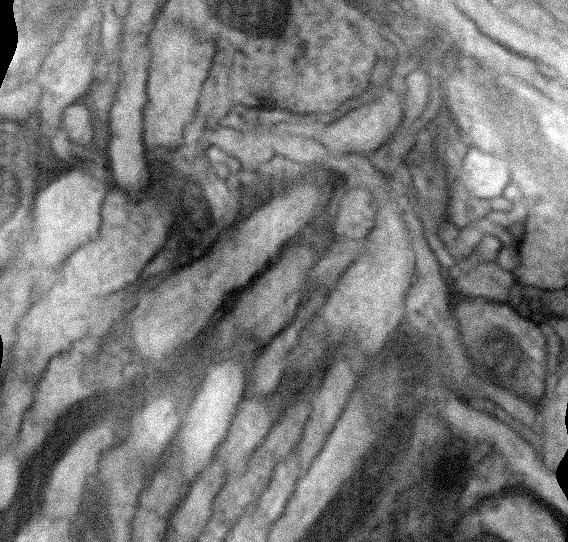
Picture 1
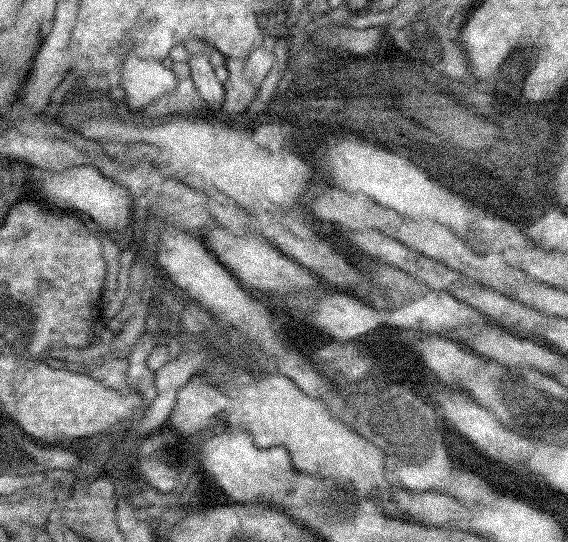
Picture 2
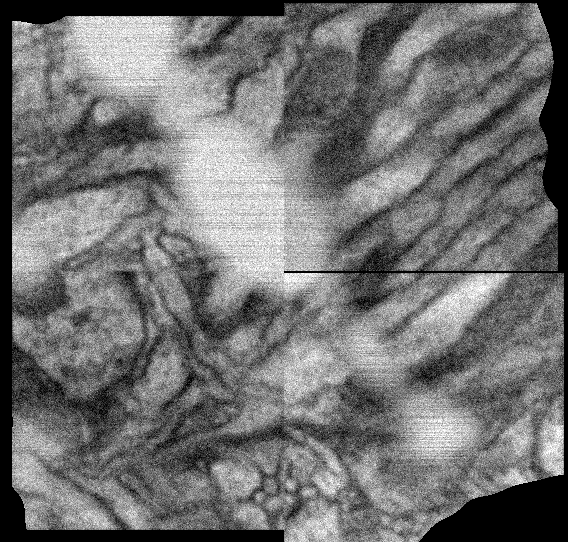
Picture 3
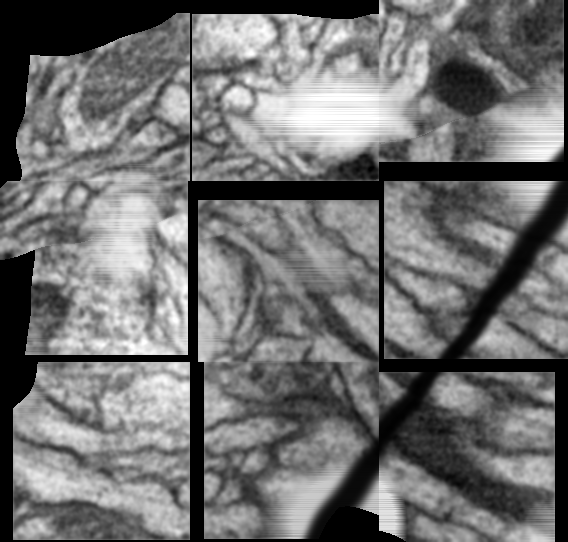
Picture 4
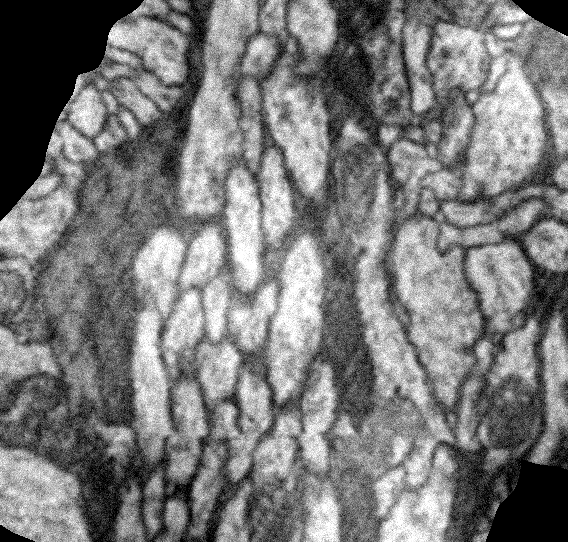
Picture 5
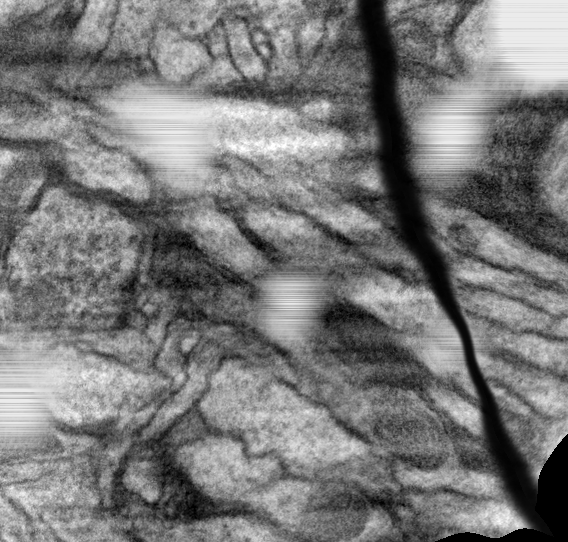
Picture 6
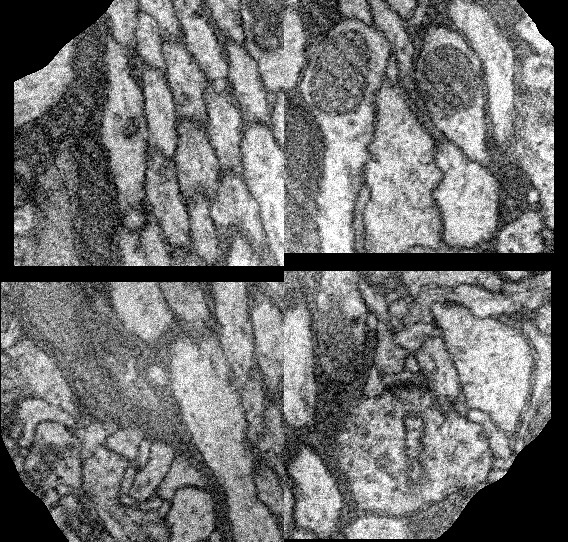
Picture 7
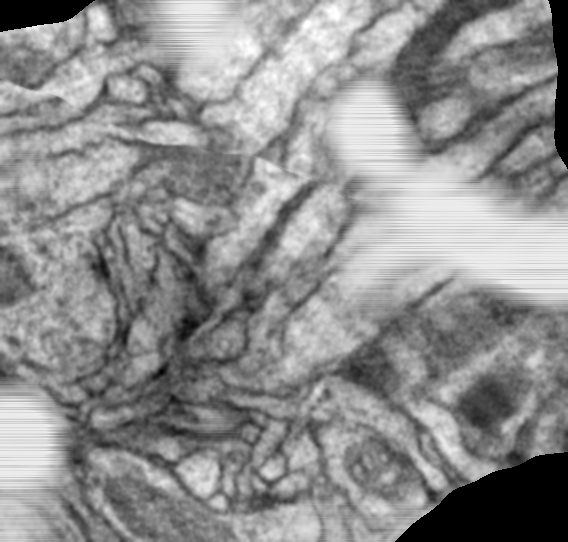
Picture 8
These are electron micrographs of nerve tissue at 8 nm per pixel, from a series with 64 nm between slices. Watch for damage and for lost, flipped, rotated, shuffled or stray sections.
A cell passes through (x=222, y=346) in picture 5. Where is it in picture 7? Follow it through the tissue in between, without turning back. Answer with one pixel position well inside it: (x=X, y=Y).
(x=196, y=159)

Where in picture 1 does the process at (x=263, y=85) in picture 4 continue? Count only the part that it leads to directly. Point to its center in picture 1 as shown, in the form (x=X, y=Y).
(x=506, y=258)

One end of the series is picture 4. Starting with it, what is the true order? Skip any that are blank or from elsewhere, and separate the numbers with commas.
4, 8, 1, 3, 2, 6, 7, 5

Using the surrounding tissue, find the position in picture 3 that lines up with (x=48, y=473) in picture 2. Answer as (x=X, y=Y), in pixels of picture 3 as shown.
(x=34, y=162)

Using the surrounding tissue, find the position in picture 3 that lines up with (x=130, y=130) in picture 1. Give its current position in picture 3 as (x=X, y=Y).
(x=127, y=162)

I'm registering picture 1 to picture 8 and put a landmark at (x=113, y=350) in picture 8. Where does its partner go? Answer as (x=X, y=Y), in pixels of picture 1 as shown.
(x=347, y=107)

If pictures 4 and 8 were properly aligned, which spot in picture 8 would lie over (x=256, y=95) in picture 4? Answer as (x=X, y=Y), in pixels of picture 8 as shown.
(x=290, y=466)

